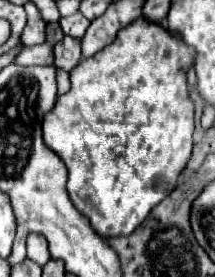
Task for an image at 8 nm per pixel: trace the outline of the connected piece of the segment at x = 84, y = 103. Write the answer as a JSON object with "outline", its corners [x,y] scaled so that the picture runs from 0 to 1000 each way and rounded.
{"outline":[[[633,69],[623,83],[605,83],[595,97],[577,97],[530,162],[502,162],[493,177],[474,177],[465,191],[447,191],[419,213],[381,213],[363,227],[363,242],[344,242],[326,256],[326,292],[335,314],[316,336],[279,343],[260,357],[260,379],[233,408],[214,408],[205,444],[195,444],[195,495],[205,516],[298,581],[307,610],[316,610],[316,661],[307,682],[326,697],[326,726],[344,733],[344,747],[391,769],[419,791],[419,812],[437,819],[437,834],[484,856],[558,856],[558,848],[605,848],[698,769],[698,755],[716,755],[716,740],[735,740],[772,704],[800,697],[800,682],[828,668],[828,639],[847,625],[847,610],[865,603],[884,552],[893,552],[893,480],[902,480],[902,379],[874,350],[874,300],[865,300],[865,249],[893,235],[902,220],[902,184],[874,177],[847,148],[828,148],[819,134],[791,134],[791,119],[772,105],[753,105],[726,83],[698,83],[679,69]]]}

